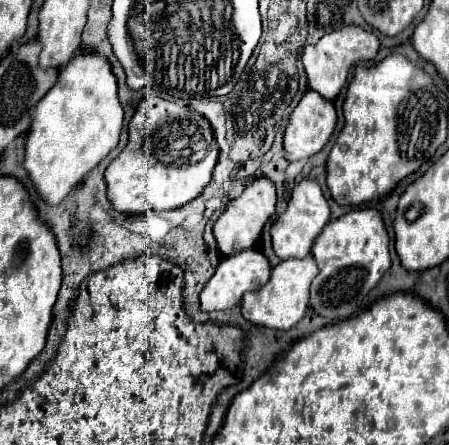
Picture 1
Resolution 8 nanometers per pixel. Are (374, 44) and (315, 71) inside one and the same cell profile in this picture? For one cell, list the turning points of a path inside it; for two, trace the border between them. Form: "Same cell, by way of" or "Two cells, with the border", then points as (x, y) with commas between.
Same cell, by way of (346, 63)

